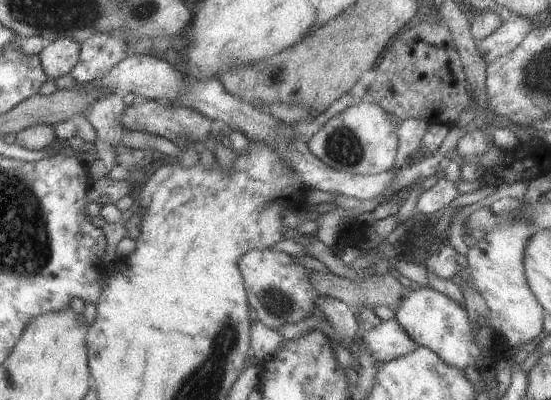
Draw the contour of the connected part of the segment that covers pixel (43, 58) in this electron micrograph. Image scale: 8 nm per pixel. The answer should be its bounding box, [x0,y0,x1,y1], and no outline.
[38,38,79,80]

